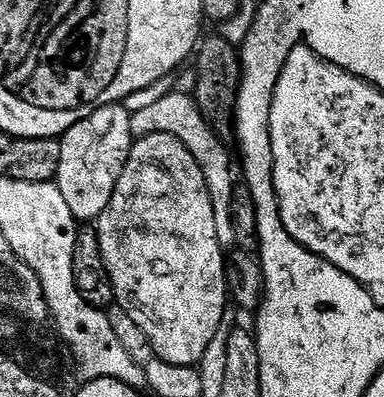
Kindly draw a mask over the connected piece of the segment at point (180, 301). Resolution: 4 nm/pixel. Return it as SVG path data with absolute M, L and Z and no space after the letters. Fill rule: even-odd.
M151 134L145 138L138 138L133 141L132 151L126 160L126 168L122 168L122 176L118 176L118 184L114 188L114 196L102 212L102 216L95 223L95 232L100 237L100 251L102 260L108 269L108 275L112 281L112 292L115 305L124 309L126 313L150 336L152 353L163 362L178 364L179 366L196 366L202 356L206 356L206 348L210 348L210 340L218 336L218 328L226 321L224 314L230 307L230 295L228 293L228 272L226 269L226 250L220 245L218 232L214 228L214 204L210 204L210 188L206 188L206 176L202 168L198 168L198 160L190 156L186 144L174 136L165 134Z

